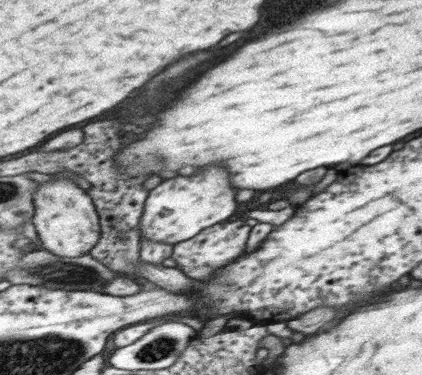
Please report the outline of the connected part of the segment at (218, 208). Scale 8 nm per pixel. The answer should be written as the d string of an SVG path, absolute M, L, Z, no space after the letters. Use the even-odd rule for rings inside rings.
M221 167L205 169L193 177L177 177L160 183L150 191L142 221L140 223L140 238L143 240L159 241L159 243L177 243L194 239L215 223L225 221L235 211L233 191L227 181L227 173Z

